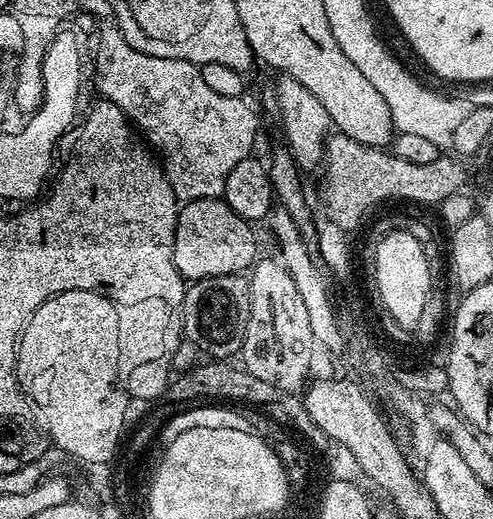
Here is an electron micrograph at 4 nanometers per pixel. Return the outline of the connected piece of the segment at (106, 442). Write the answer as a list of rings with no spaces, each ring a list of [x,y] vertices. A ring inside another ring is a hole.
[[[66,290],[34,308],[16,346],[16,380],[31,407],[40,411],[43,431],[65,457],[73,456],[84,466],[115,461],[120,435],[126,431],[123,419],[129,398],[114,390],[111,382],[115,354],[116,317],[105,296],[90,290]]]

